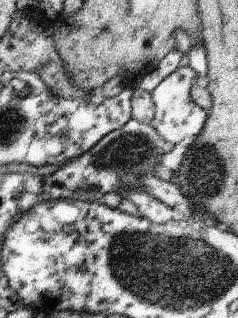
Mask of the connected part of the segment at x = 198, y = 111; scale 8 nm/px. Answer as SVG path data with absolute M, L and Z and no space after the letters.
M189 65L177 67L175 72L167 76L155 89L152 99L155 105L155 116L150 125L171 144L181 142L186 136L198 137L205 126L208 112L203 110L192 99L190 90L199 76Z

